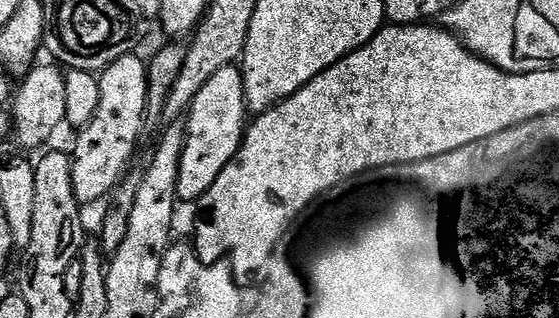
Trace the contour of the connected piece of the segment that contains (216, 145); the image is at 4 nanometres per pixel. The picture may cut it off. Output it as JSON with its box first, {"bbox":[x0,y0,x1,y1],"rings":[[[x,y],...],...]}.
{"bbox":[177,64,246,203],"rings":[[[234,64],[219,68],[219,72],[215,72],[207,84],[203,84],[199,96],[195,96],[189,105],[185,147],[177,185],[177,196],[182,203],[200,202],[207,188],[219,180],[219,172],[223,172],[223,168],[227,168],[229,161],[239,152],[246,129],[245,78],[241,74],[241,67]]]}

